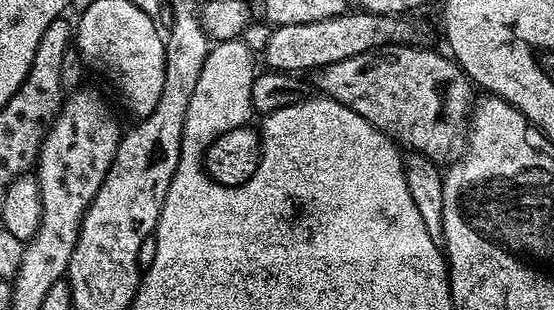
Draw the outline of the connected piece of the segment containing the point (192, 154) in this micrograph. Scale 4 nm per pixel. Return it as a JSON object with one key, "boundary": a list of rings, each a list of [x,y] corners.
{"boundary":[[[232,39],[215,43],[208,51],[206,63],[198,76],[197,86],[190,96],[186,110],[186,123],[183,125],[182,144],[179,160],[196,162],[204,166],[204,154],[215,139],[234,128],[247,125],[254,116],[250,88],[255,78],[254,54],[243,39]]]}

